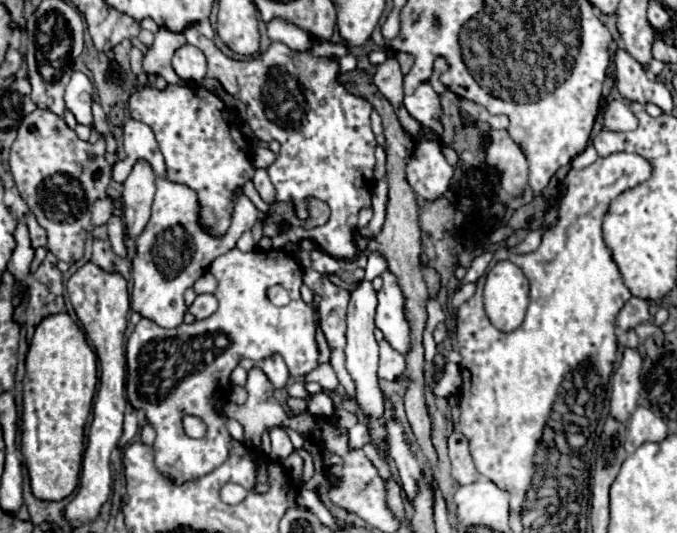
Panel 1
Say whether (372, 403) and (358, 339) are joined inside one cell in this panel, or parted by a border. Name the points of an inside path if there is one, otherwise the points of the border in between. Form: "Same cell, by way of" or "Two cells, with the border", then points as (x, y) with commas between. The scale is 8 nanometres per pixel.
Same cell, by way of (362, 371)

